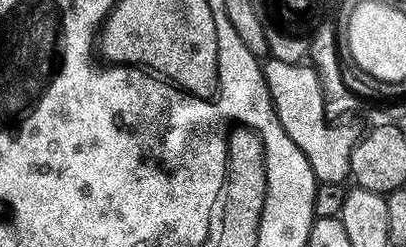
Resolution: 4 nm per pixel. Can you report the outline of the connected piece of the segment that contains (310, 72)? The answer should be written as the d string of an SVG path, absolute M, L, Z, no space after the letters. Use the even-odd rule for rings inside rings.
M272 58L266 62L262 64L265 85L271 94L271 104L275 106L277 121L281 121L281 129L285 129L297 144L297 149L305 153L305 161L309 161L319 183L346 184L351 174L353 149L361 138L360 132L355 132L345 123L347 121L327 119L322 102L311 103L311 95L323 95L322 81L313 66L306 62L290 63Z

